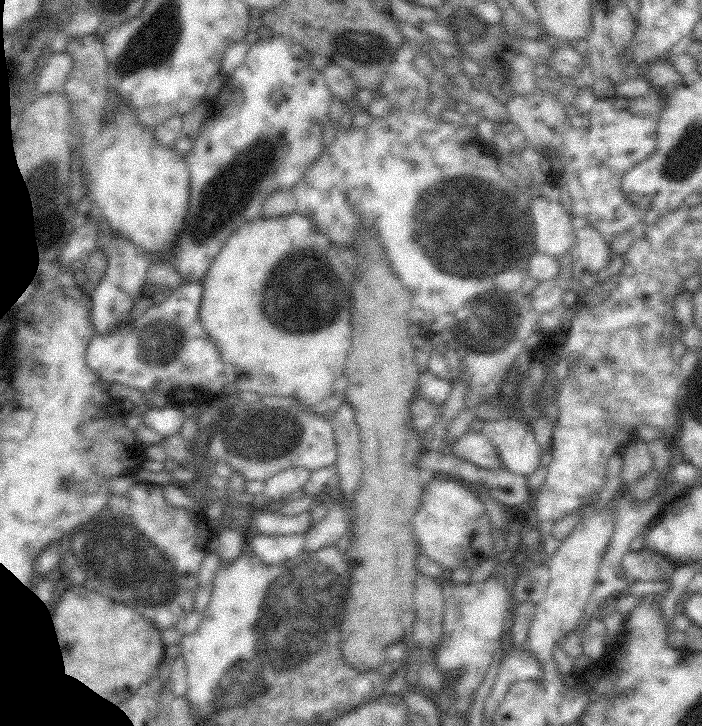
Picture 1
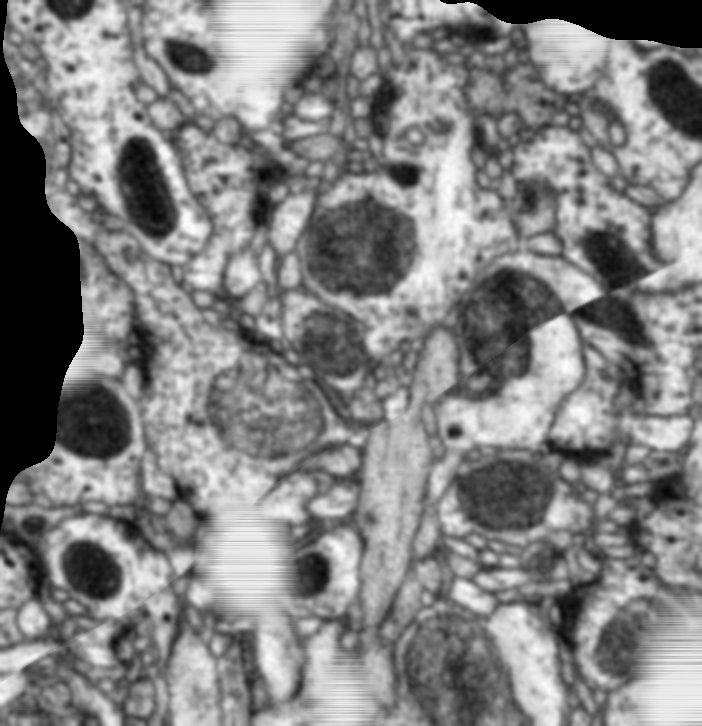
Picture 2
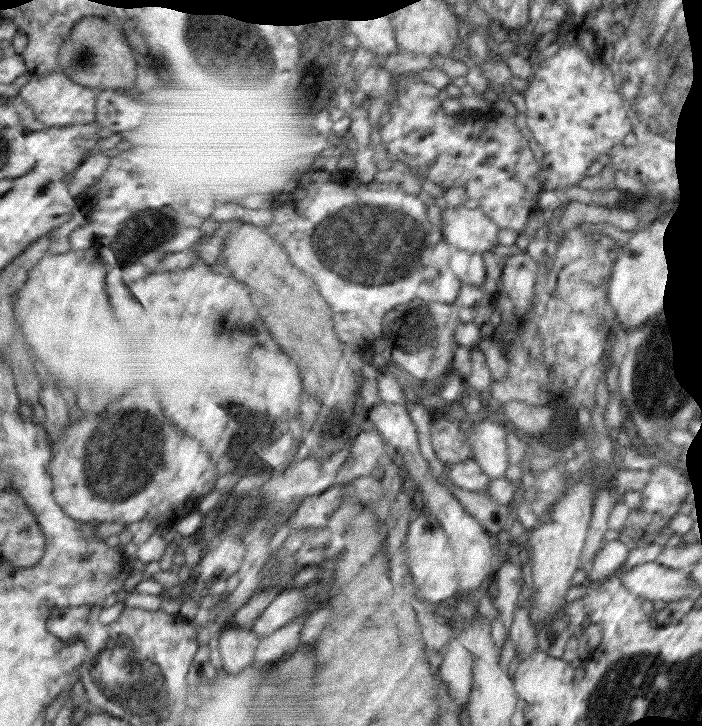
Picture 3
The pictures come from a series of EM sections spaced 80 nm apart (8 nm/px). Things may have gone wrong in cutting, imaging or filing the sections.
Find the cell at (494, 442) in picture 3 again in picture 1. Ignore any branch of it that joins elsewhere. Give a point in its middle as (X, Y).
(518, 452)

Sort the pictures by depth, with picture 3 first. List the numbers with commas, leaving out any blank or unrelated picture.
3, 1, 2

